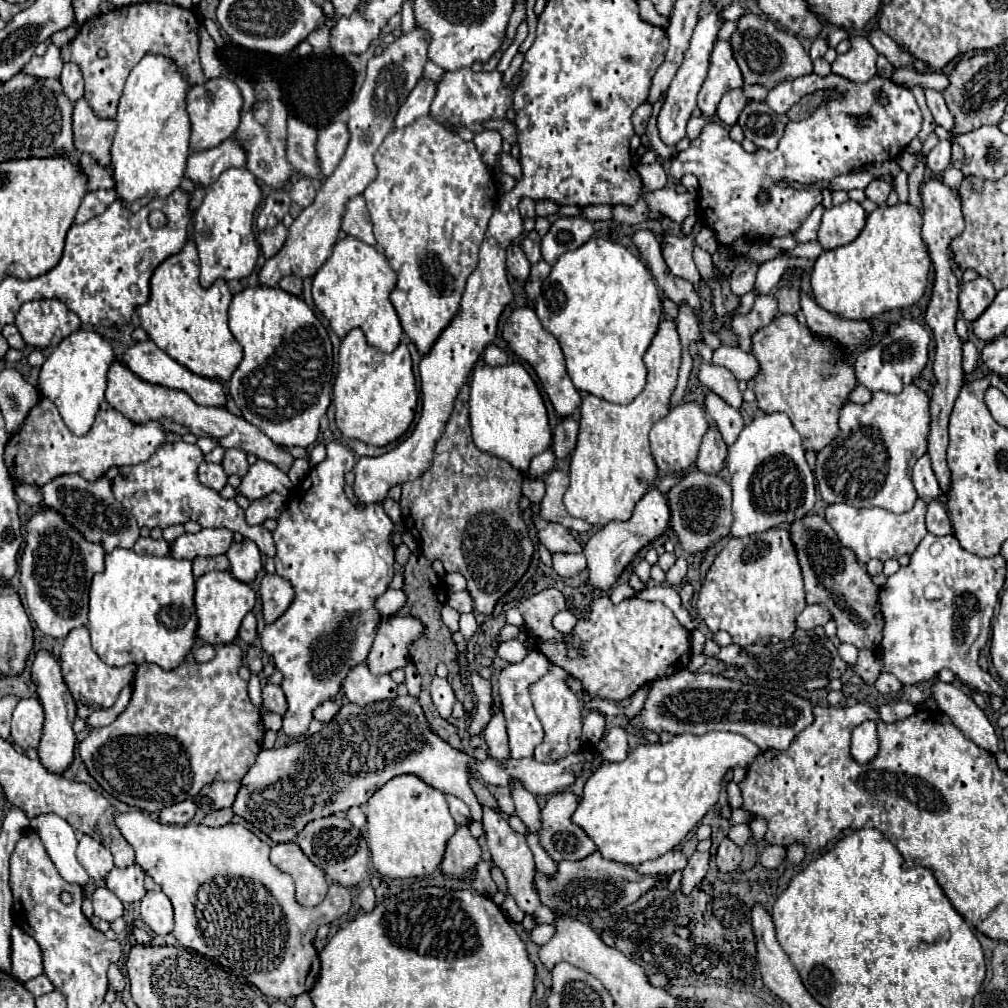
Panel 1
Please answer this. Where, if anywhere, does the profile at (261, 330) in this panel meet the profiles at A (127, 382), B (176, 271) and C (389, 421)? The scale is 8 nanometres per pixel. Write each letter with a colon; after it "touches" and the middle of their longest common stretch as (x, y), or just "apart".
A: touches (263, 433)
B: touches (235, 338)
C: touches (332, 386)

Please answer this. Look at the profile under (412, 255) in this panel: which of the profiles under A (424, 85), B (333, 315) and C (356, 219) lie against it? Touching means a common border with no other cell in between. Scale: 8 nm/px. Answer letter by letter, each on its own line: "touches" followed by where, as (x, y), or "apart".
A: touches (411, 123)
B: touches (393, 288)
C: touches (370, 219)

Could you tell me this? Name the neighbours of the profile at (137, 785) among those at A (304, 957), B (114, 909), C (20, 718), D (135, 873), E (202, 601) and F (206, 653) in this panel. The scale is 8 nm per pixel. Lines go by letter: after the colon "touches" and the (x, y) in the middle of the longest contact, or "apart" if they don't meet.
A: touches (145, 810)
B: apart
C: apart
D: apart
E: touches (226, 643)
F: touches (207, 661)

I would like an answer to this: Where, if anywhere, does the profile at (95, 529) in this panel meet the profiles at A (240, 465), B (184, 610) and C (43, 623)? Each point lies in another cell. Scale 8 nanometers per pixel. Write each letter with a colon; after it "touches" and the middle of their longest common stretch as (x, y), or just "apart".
A: apart
B: touches (119, 547)
C: touches (75, 528)

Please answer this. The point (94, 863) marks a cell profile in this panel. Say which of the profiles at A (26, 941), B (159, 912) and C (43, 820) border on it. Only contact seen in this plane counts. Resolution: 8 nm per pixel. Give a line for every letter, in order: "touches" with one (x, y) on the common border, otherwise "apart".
A: apart
B: apart
C: touches (79, 861)

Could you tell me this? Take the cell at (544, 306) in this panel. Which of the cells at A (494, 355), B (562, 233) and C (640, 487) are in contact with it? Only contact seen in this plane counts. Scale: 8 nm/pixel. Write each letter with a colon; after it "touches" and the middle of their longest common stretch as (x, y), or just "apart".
A: apart
B: touches (573, 249)
C: touches (644, 367)

